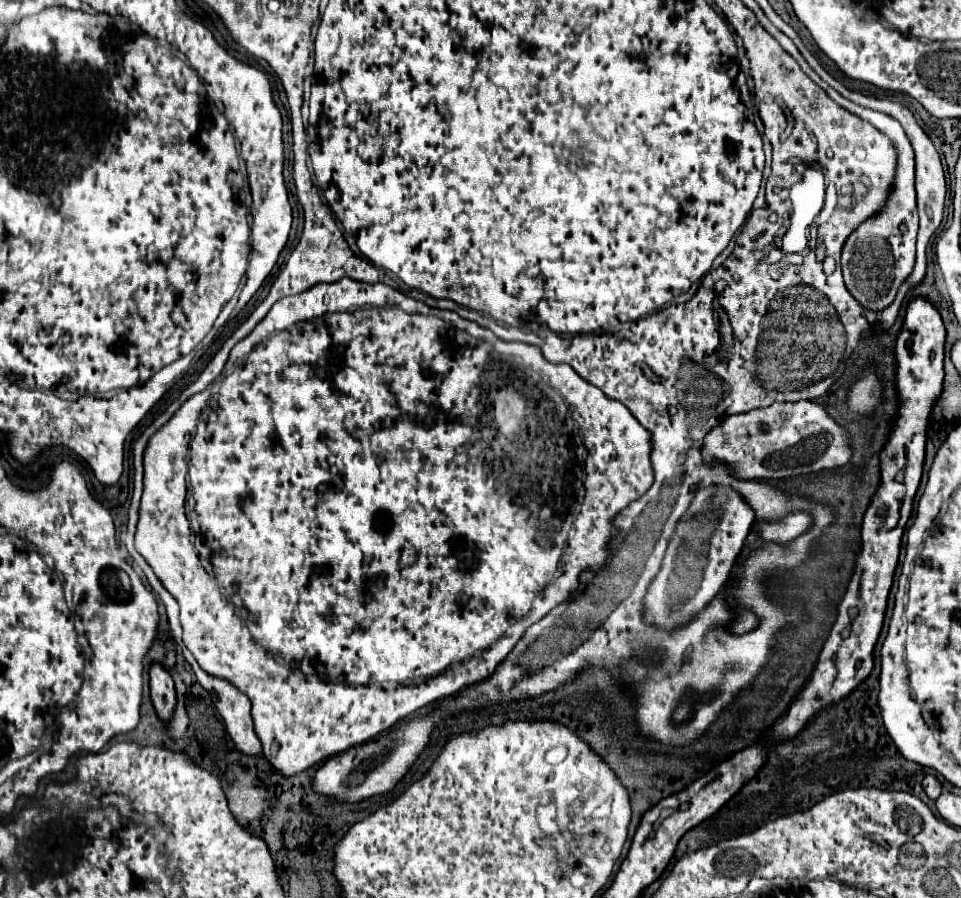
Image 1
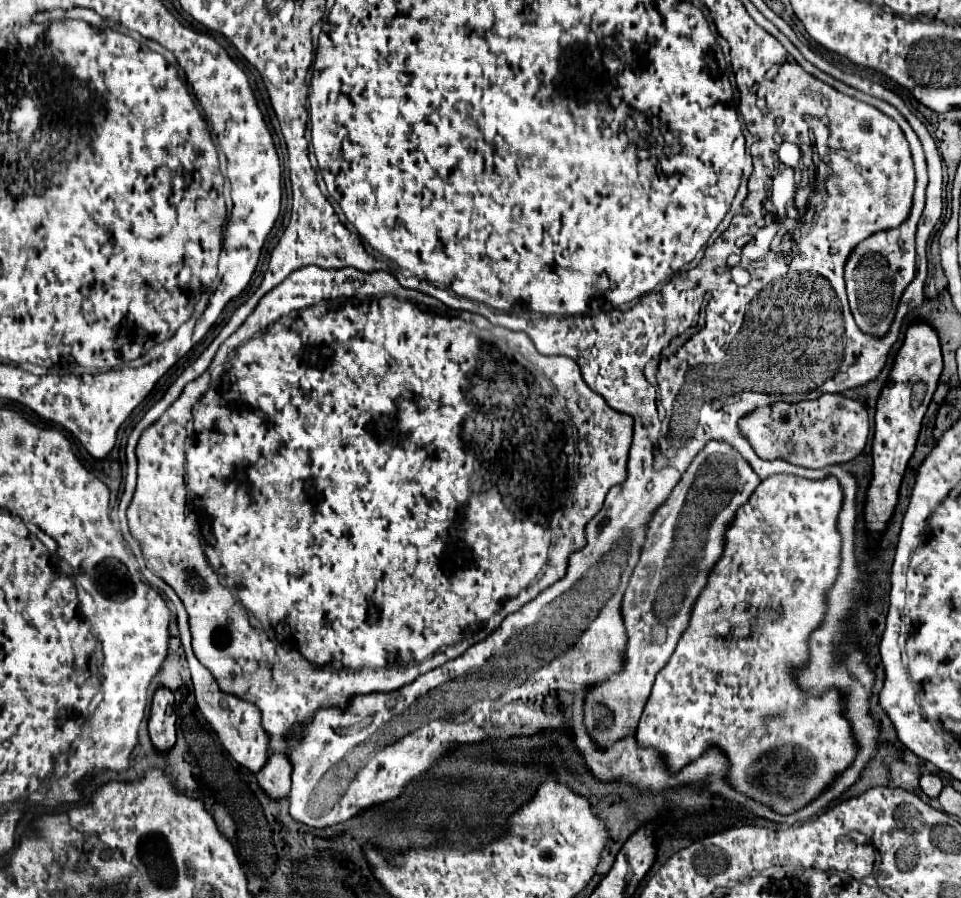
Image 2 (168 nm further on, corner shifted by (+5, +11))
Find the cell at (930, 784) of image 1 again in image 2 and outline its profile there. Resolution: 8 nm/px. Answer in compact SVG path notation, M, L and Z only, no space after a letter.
M923 775L923 777L921 777L921 789L923 789L929 797L937 797L937 795L941 793L941 787L943 787L943 783L941 783L939 775Z

